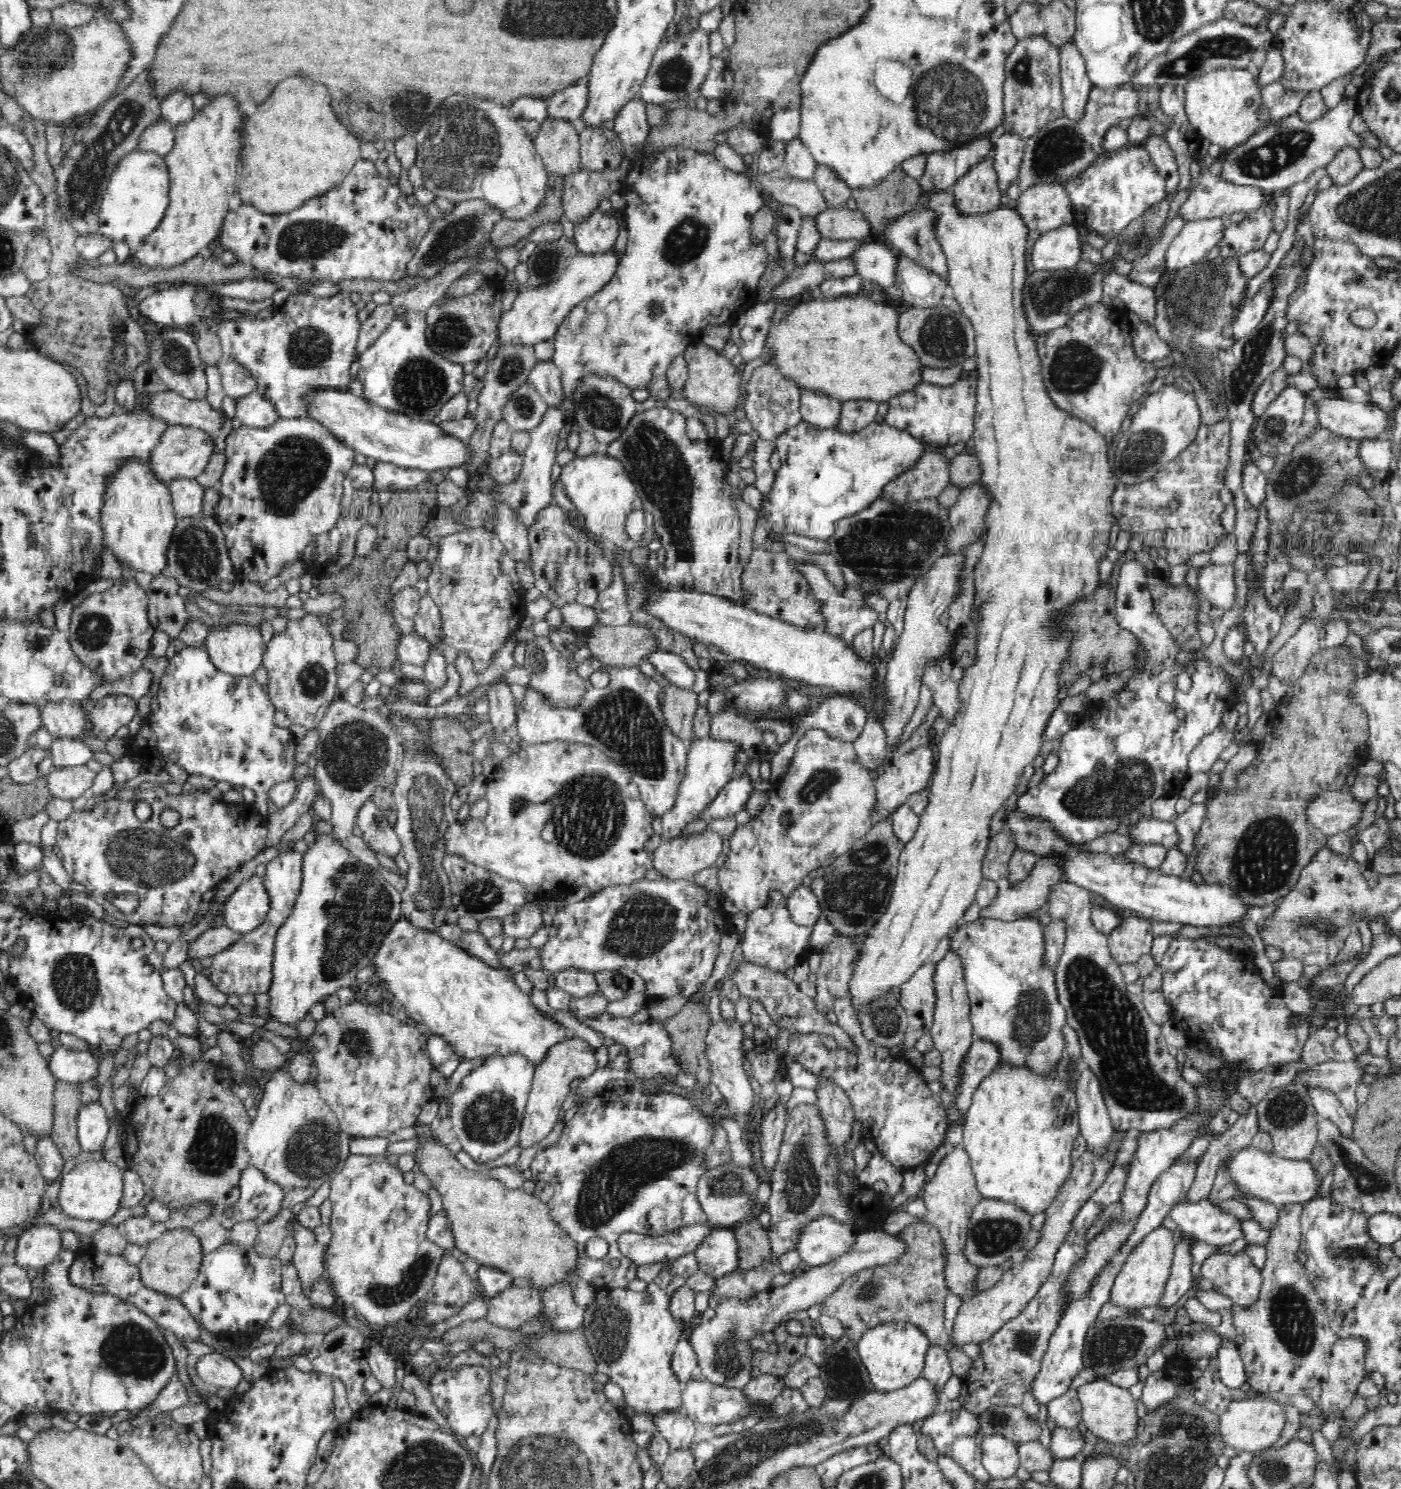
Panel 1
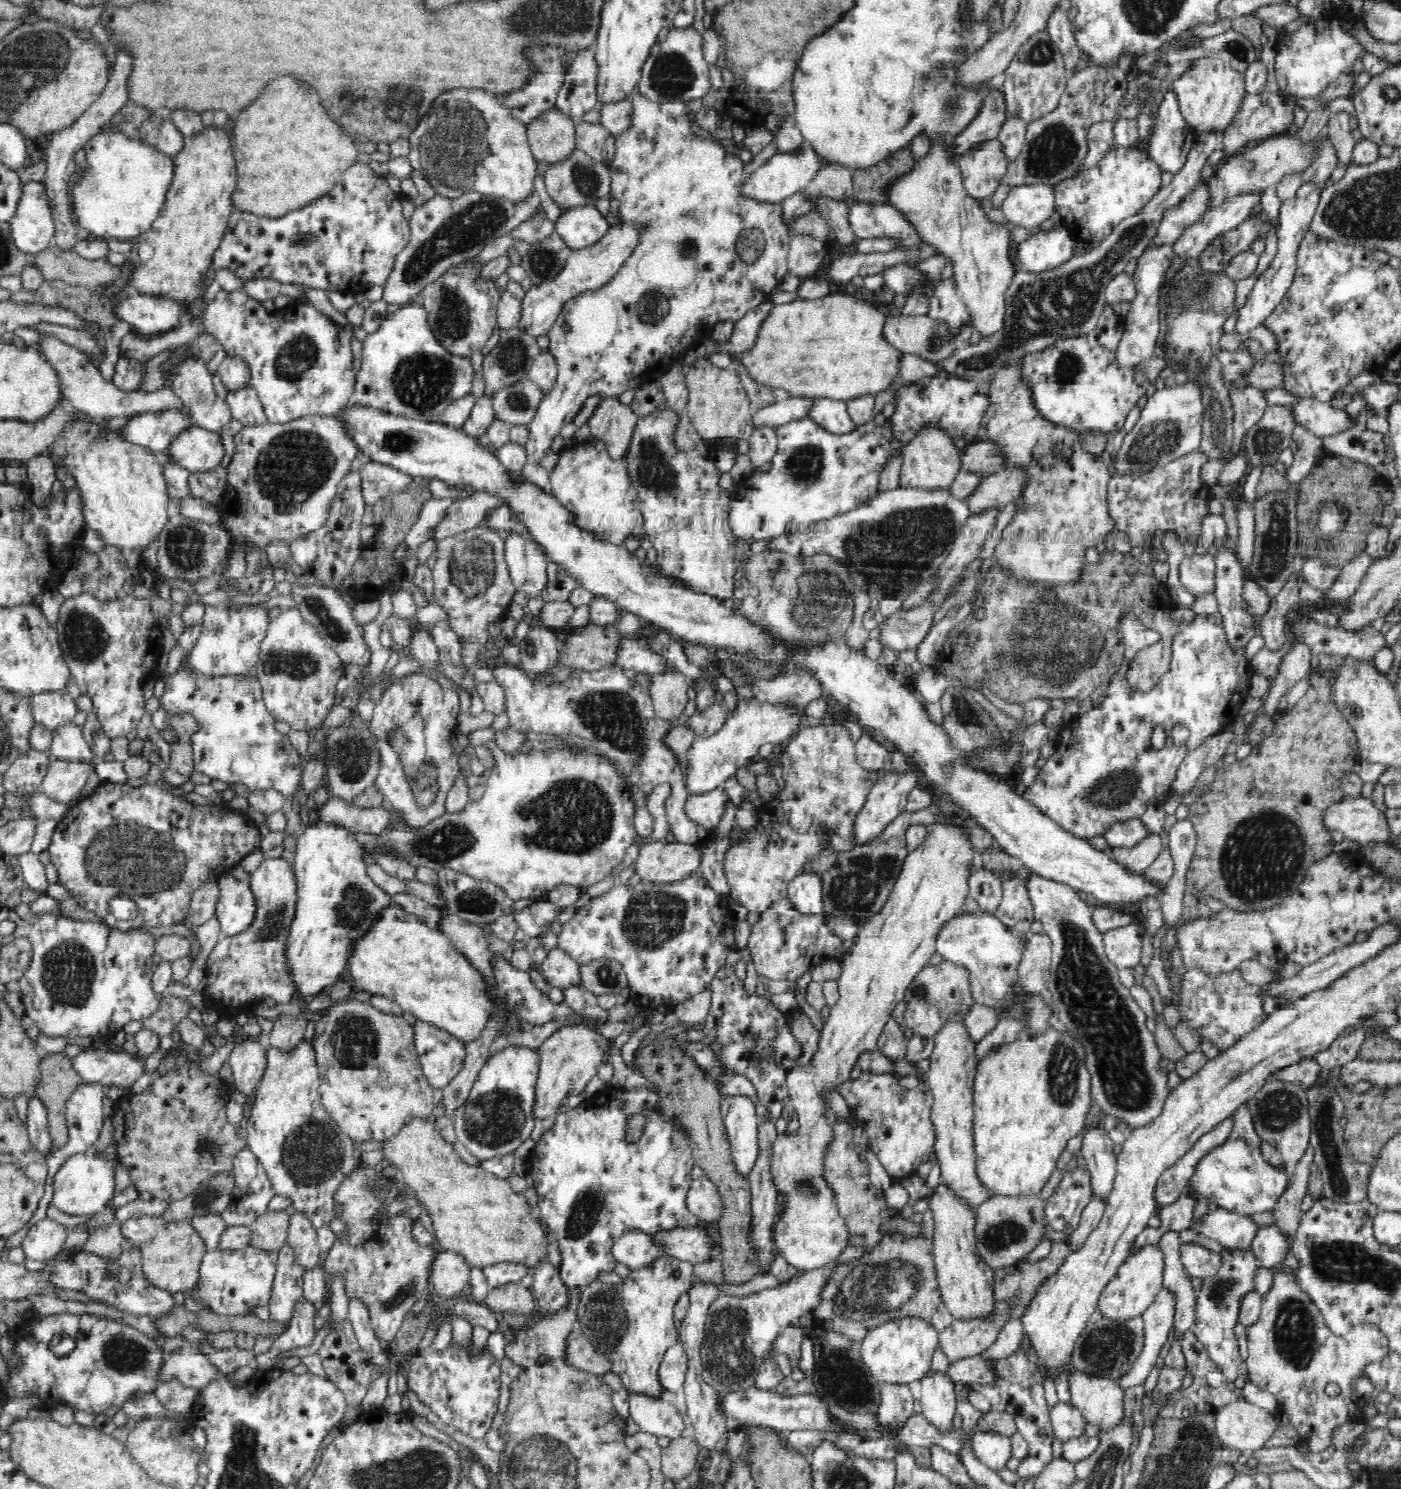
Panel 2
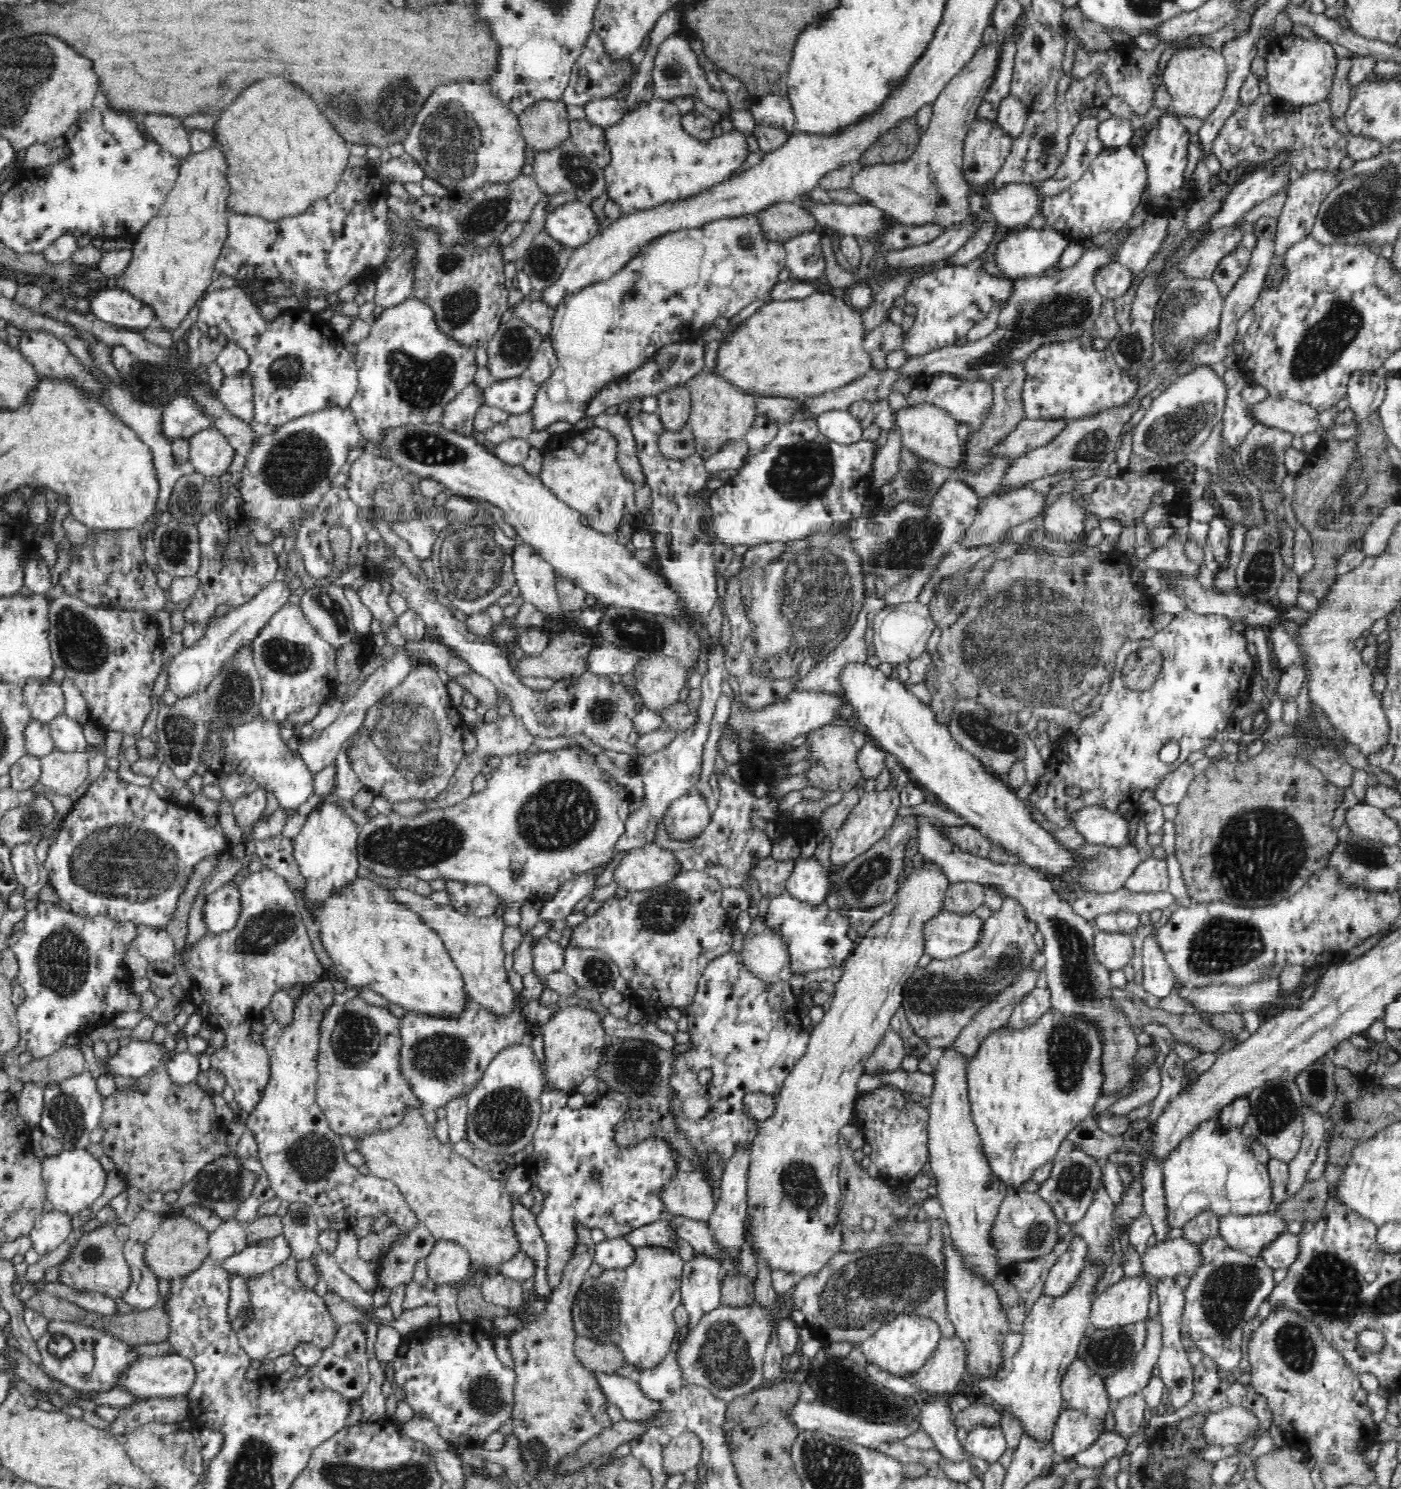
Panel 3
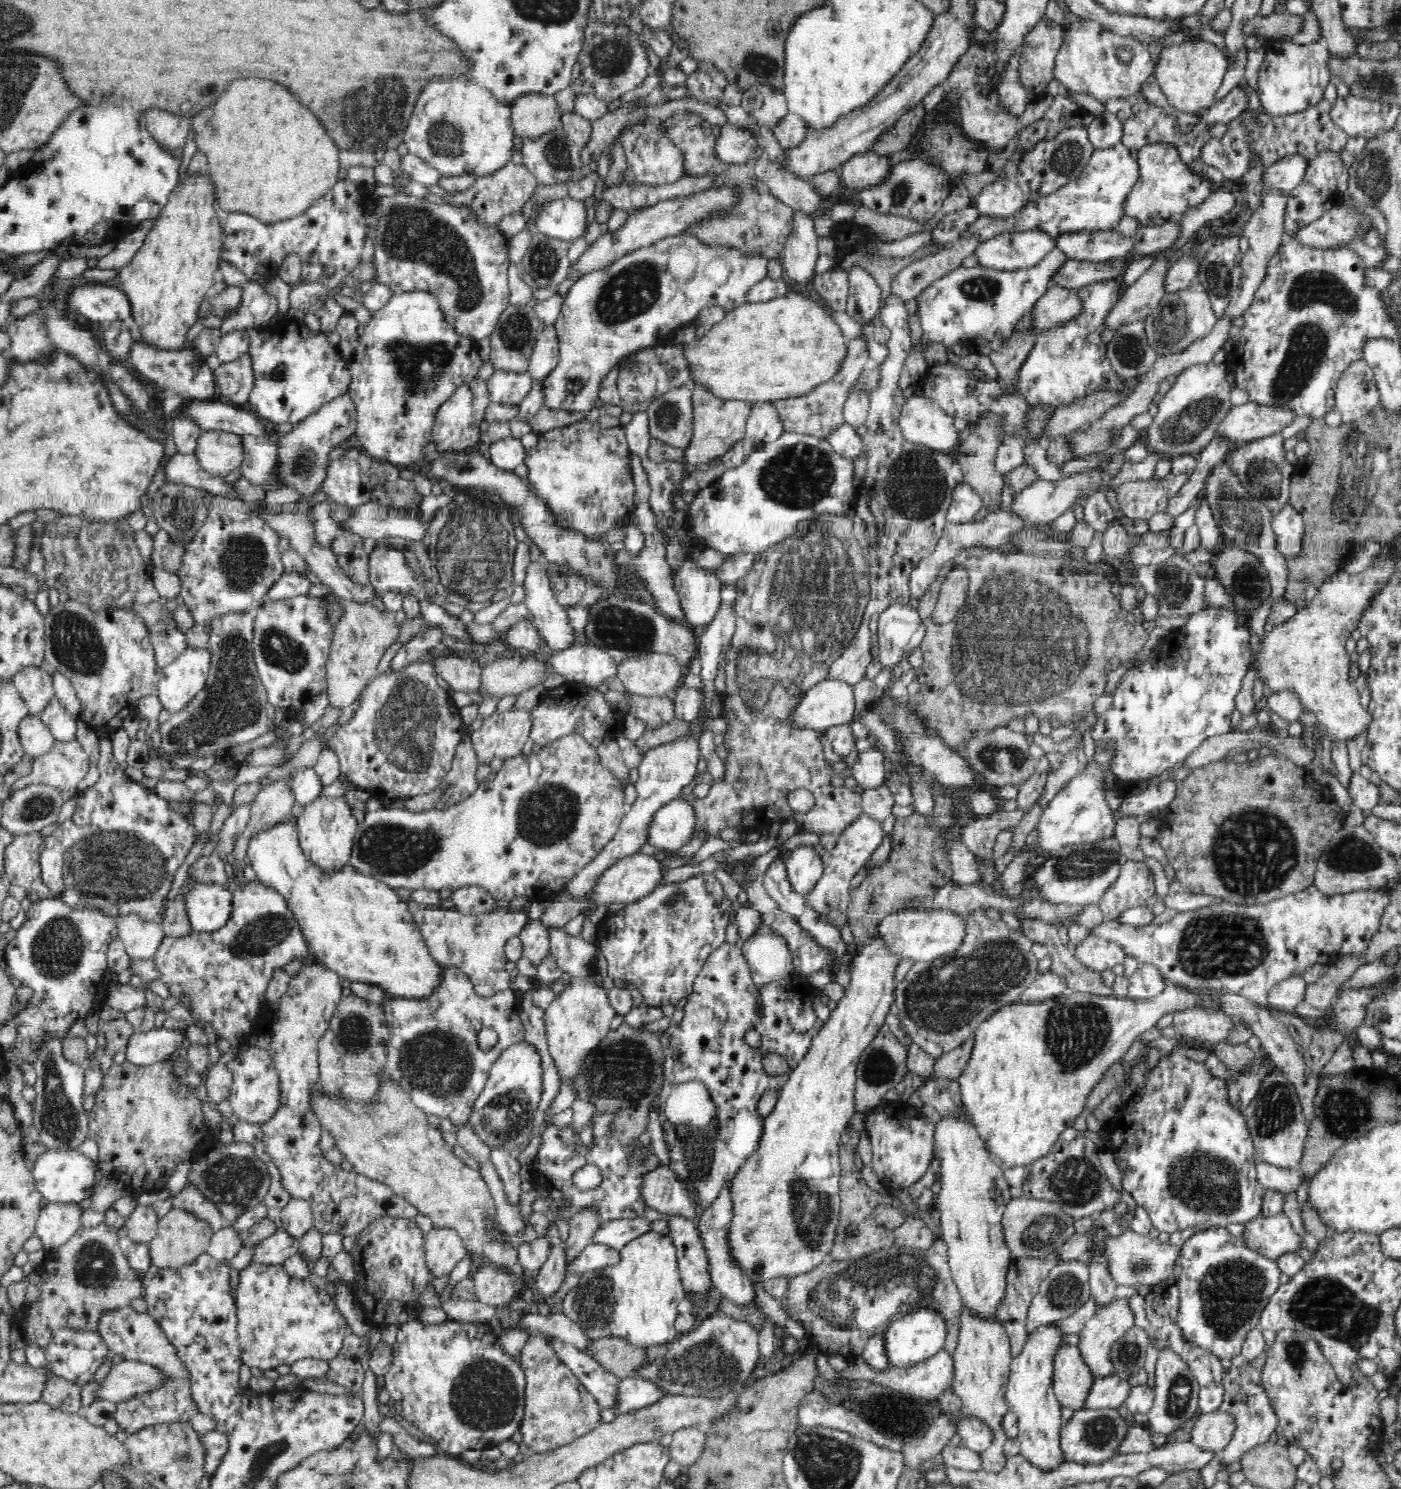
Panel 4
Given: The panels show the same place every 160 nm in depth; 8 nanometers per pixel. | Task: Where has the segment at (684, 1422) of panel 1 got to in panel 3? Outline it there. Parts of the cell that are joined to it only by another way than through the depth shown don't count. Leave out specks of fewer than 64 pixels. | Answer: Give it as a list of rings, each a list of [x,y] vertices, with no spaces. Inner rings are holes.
[[[616,1373],[595,1374],[608,1401],[614,1401],[623,1414],[623,1419],[632,1422],[652,1422],[660,1410],[663,1410],[661,1402],[648,1399],[641,1390],[636,1379],[624,1378]]]

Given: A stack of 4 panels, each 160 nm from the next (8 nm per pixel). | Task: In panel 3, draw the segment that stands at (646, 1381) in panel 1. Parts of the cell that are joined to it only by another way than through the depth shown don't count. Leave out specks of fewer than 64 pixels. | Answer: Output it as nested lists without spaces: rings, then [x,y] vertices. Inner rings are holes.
[[[645,1247],[636,1250],[636,1260],[623,1270],[628,1276],[620,1286],[622,1320],[608,1343],[620,1349],[625,1364],[636,1368],[635,1377],[661,1364],[680,1338],[673,1314],[682,1300],[684,1264],[676,1253]]]

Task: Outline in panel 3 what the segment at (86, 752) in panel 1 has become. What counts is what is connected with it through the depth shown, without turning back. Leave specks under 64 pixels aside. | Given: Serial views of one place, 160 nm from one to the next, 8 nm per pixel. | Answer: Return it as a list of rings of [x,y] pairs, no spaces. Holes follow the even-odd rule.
[[[64,714],[49,723],[55,749],[60,752],[86,752],[86,741],[82,733],[83,724]]]

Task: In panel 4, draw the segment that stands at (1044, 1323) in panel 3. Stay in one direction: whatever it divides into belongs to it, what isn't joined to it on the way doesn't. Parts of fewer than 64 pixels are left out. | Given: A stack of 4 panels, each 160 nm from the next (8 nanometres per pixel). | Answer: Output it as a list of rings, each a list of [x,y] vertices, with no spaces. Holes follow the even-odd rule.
[[[1055,1322],[1030,1330],[1022,1352],[1012,1358],[1004,1394],[1006,1405],[1017,1418],[1020,1454],[1032,1462],[1034,1467],[1038,1466],[1041,1470],[1056,1470],[1062,1462],[1065,1462],[1059,1439],[1062,1406],[1053,1388],[1055,1361],[1066,1344],[1062,1342],[1064,1338],[1066,1334],[1063,1328],[1059,1328]]]

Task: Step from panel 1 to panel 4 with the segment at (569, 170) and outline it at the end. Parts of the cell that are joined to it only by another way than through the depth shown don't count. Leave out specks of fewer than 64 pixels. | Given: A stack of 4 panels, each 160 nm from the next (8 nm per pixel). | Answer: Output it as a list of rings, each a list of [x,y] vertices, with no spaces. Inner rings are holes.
[[[528,94],[509,106],[515,134],[523,139],[536,140],[561,128],[563,113],[554,95]]]

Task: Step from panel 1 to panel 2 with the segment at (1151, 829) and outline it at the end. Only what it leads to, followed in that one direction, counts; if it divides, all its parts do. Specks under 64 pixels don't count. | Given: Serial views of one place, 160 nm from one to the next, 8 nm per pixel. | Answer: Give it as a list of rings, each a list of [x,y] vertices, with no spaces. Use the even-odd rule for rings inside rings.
[[[1139,818],[1116,822],[1103,834],[1108,840],[1109,847],[1114,848],[1133,848],[1151,835],[1152,830]]]

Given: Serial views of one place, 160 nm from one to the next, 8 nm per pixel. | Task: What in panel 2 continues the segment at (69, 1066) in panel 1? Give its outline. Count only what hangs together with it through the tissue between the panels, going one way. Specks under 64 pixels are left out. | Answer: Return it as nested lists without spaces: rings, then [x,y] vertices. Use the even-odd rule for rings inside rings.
[[[109,1047],[87,1048],[85,1051],[69,1057],[73,1072],[85,1083],[102,1083],[130,1090],[136,1080],[144,1073],[144,1061],[132,1058],[123,1049],[114,1051]]]

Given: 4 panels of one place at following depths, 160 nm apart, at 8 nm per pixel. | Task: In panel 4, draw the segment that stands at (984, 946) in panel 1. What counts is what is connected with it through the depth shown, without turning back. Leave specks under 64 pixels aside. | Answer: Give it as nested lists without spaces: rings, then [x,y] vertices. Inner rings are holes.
[[[948,910],[896,912],[884,917],[878,926],[878,933],[890,951],[900,953],[902,958],[914,962],[934,962],[942,956],[956,952],[966,938],[965,916],[953,914]]]

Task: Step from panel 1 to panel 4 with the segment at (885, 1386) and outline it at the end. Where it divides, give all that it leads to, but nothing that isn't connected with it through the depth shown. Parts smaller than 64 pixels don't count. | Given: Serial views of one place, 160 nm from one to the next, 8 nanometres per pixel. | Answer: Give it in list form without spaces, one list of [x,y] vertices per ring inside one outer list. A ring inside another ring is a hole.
[[[928,1309],[909,1311],[907,1315],[902,1314],[900,1318],[888,1326],[888,1330],[885,1330],[883,1334],[884,1351],[886,1351],[889,1367],[898,1369],[906,1369],[928,1360],[944,1349],[947,1338],[944,1320]]]

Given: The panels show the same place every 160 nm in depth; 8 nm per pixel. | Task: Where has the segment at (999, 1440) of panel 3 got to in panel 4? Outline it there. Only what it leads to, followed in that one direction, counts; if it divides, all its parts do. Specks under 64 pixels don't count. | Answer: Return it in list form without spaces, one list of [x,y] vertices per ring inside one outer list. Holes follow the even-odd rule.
[[[963,1415],[958,1424],[958,1432],[961,1444],[970,1451],[982,1455],[994,1444],[994,1431],[986,1421],[972,1415]]]

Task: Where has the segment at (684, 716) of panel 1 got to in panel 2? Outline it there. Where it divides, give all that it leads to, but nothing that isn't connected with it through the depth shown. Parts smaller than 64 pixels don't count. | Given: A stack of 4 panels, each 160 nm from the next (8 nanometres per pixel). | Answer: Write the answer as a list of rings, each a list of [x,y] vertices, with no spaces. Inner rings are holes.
[[[668,668],[664,674],[654,674],[648,689],[656,715],[666,720],[680,718],[690,700],[689,686],[688,678],[675,669]]]

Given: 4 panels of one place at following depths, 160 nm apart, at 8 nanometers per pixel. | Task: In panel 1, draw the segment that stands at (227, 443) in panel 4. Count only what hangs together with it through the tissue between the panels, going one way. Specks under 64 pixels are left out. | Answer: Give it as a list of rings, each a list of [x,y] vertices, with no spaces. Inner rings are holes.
[[[168,425],[148,458],[149,468],[153,476],[166,485],[178,478],[195,479],[205,469],[214,447],[214,439],[206,432],[191,427]]]

